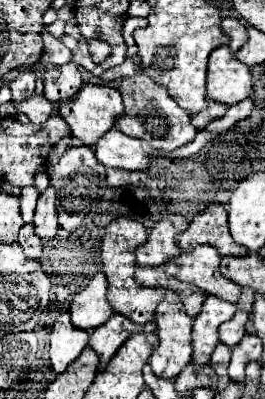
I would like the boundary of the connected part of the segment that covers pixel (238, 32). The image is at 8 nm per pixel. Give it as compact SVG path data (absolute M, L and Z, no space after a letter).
M236 17L222 19L222 29L232 37L232 41L228 45L232 51L238 51L246 43L246 39L248 39L248 27L244 27L242 21L236 19Z

